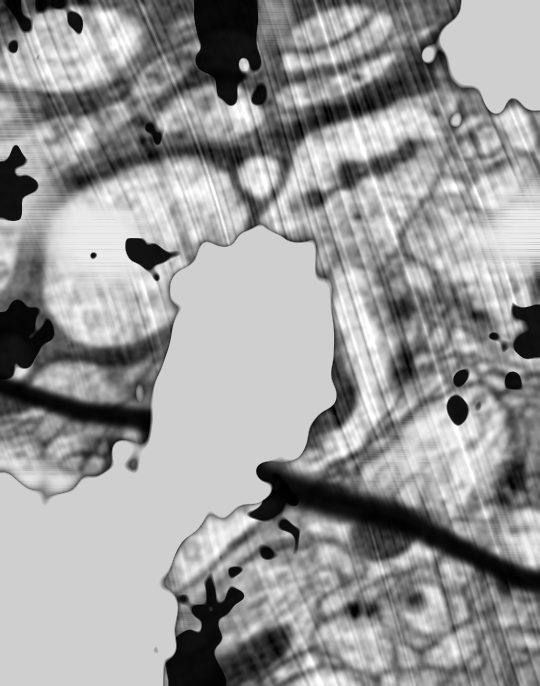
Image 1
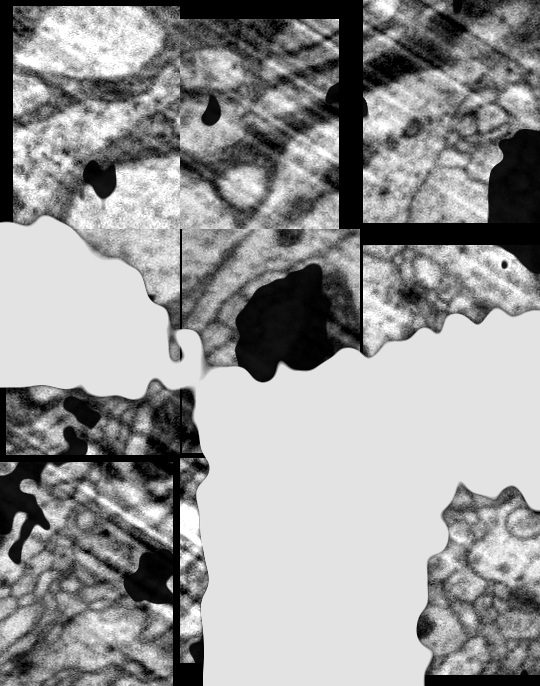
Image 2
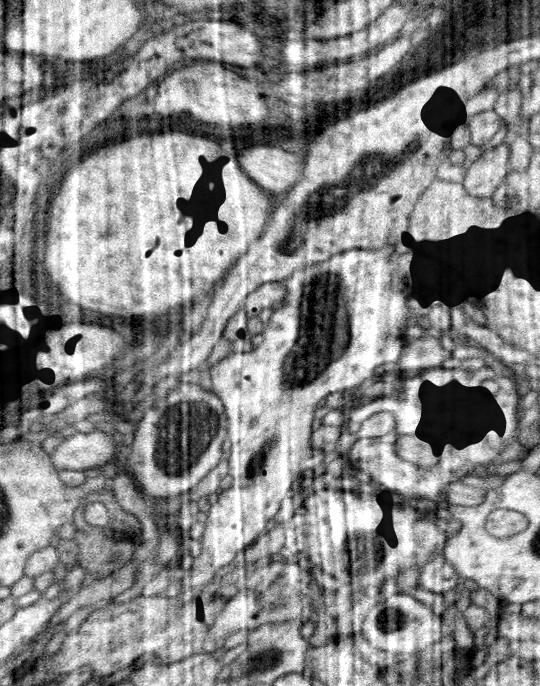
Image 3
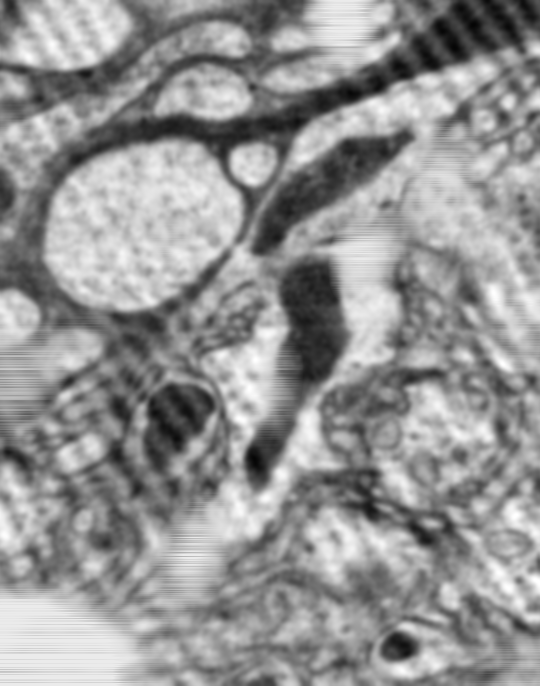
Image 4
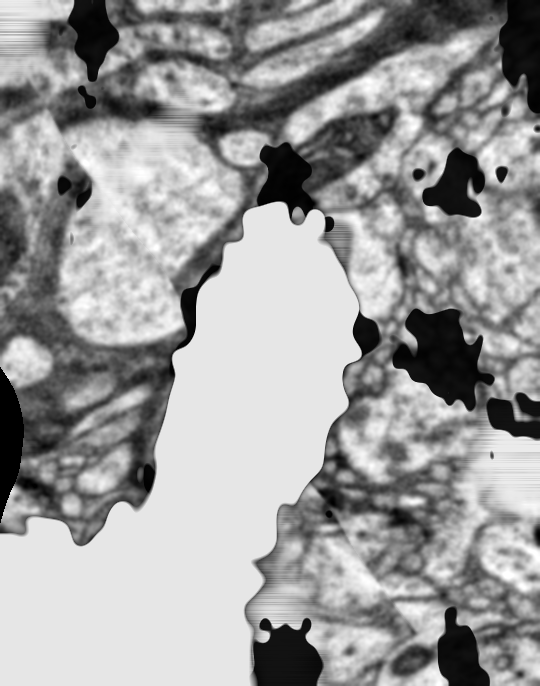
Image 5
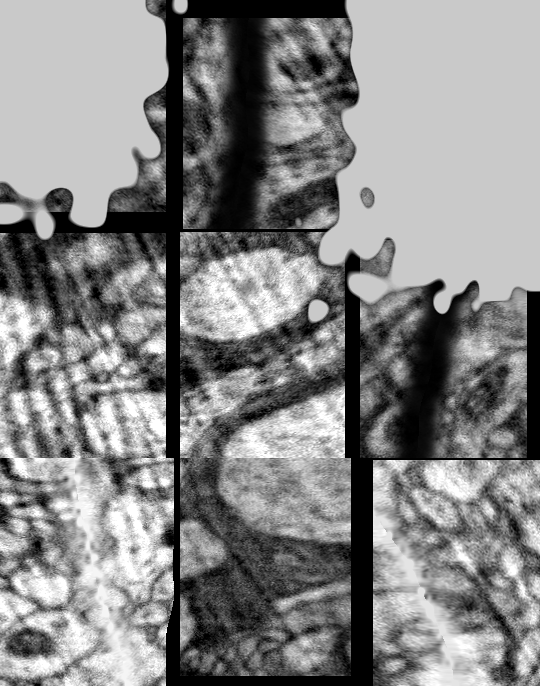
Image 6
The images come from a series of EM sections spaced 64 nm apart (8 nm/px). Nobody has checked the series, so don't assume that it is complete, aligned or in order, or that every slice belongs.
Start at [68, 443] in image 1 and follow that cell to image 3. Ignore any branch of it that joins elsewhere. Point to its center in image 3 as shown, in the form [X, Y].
[83, 451]

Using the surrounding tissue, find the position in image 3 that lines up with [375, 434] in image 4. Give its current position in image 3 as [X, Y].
[364, 425]

